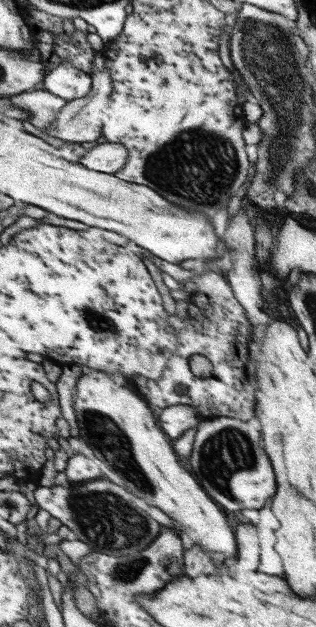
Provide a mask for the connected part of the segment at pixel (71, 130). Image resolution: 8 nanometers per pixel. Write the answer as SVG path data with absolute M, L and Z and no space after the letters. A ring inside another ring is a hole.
M106 67L90 73L93 79L91 92L85 97L69 102L55 119L47 136L69 143L103 140L103 116L112 93L113 78Z

